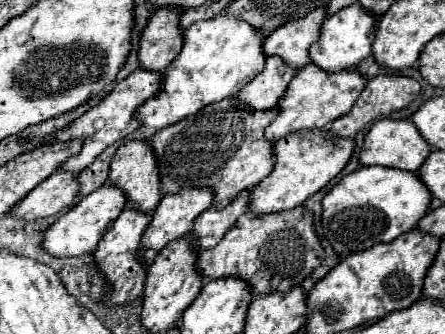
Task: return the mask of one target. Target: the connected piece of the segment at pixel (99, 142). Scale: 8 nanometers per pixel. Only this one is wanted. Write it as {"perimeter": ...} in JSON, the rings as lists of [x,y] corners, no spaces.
{"perimeter":[[[134,70],[128,78],[124,78],[122,82],[118,82],[114,86],[114,90],[94,108],[90,108],[86,114],[82,114],[80,118],[76,118],[70,126],[66,126],[66,130],[58,130],[58,134],[52,134],[44,144],[54,144],[54,142],[68,142],[72,138],[84,138],[84,144],[82,144],[82,150],[80,154],[68,158],[66,162],[62,162],[60,170],[62,172],[70,172],[72,176],[78,176],[86,166],[90,166],[96,156],[100,156],[104,152],[104,148],[108,148],[110,144],[114,144],[116,140],[120,138],[126,138],[130,132],[134,132],[140,124],[136,120],[132,120],[134,116],[134,110],[146,100],[150,98],[152,94],[158,92],[160,88],[160,82],[162,82],[162,74],[154,74],[154,72],[148,72],[148,70]]]}

